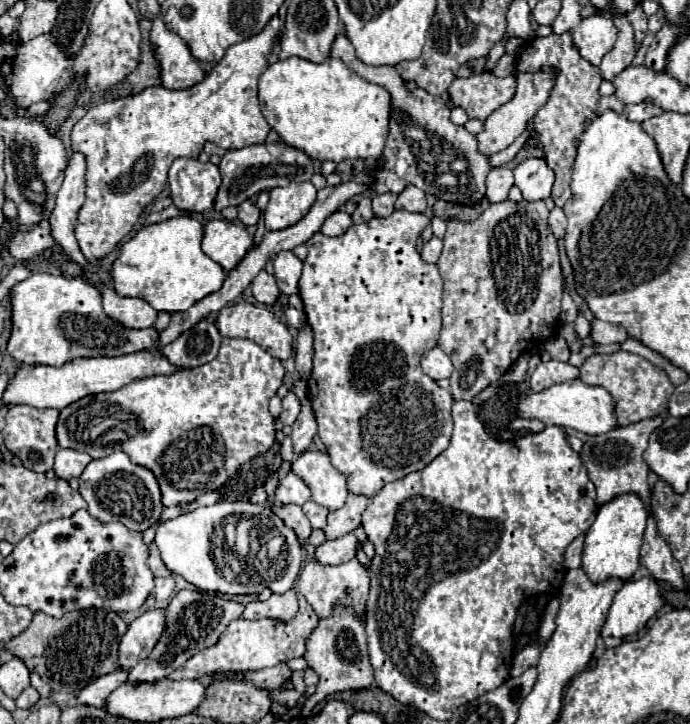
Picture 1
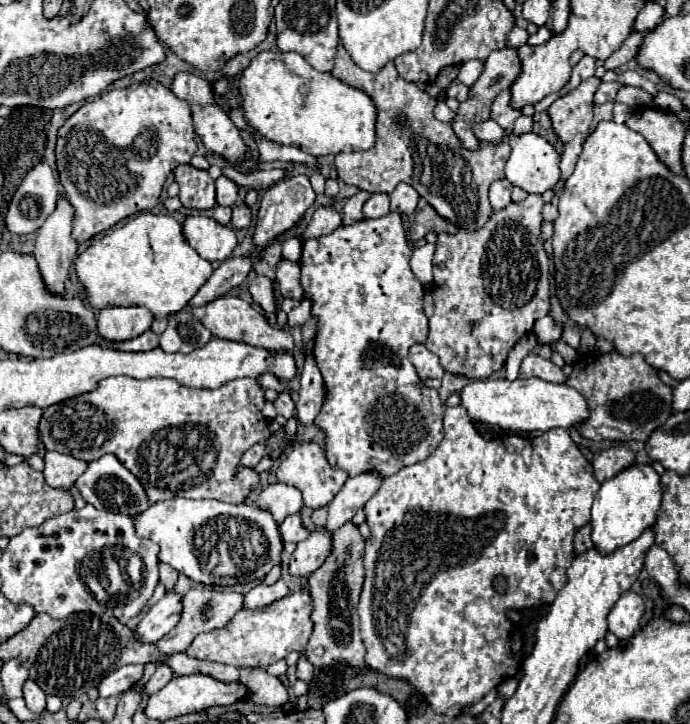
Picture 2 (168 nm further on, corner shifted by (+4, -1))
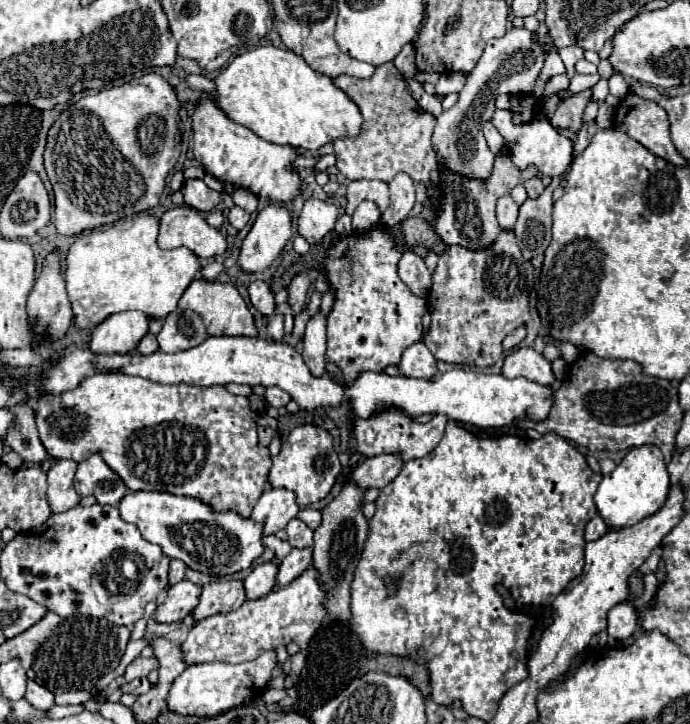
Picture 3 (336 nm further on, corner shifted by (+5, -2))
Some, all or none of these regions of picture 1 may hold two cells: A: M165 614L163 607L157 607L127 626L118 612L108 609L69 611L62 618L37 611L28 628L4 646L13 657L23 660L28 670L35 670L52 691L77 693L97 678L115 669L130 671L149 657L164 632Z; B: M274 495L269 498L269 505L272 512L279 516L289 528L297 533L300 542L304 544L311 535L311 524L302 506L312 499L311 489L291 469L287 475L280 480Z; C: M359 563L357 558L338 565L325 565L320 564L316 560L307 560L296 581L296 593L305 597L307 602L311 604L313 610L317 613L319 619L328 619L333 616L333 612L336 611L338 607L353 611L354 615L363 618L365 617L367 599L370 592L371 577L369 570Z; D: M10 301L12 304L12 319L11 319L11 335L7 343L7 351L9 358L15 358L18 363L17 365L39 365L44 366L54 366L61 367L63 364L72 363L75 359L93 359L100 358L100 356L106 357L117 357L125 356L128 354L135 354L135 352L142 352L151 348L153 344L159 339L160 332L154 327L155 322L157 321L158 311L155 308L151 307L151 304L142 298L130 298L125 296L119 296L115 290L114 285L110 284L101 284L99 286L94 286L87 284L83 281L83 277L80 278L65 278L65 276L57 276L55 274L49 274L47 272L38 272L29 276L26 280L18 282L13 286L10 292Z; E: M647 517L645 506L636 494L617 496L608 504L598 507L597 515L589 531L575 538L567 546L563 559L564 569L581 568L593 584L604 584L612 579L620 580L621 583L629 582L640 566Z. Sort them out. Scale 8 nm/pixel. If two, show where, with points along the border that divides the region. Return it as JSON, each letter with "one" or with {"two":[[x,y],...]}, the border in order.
{"A":{"two":[[127,626],[119,641],[115,662],[116,668]]},"B":{"two":[[269,502],[271,501],[275,504],[296,503],[301,507]]},"C":"one","D":{"two":[[97,287],[101,296],[102,308],[113,320],[126,327],[153,327]]},"E":{"two":[[585,535],[583,538],[580,567]]}}

